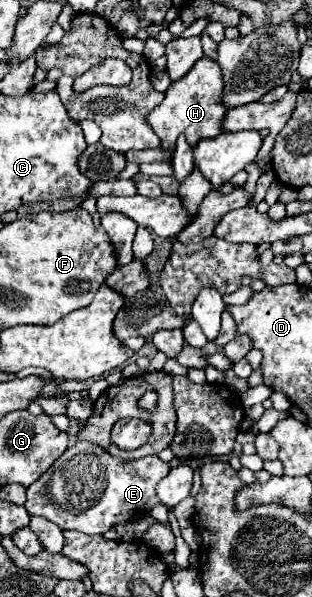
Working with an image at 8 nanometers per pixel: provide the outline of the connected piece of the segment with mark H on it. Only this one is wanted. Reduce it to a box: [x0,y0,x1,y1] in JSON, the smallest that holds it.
[147,57,227,149]

